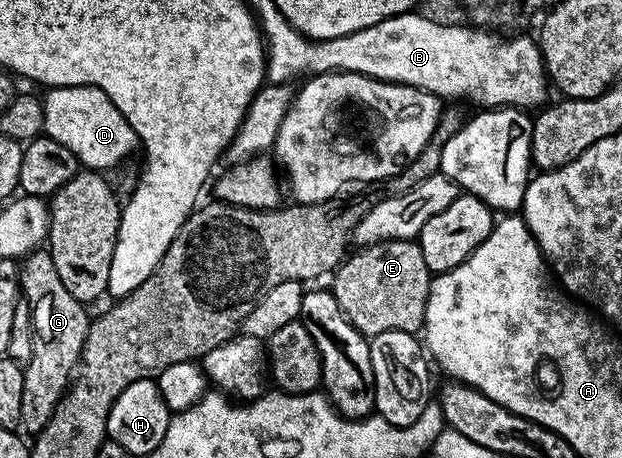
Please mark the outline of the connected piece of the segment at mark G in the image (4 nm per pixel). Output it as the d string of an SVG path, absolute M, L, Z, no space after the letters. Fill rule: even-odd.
M39 248L21 259L22 271L16 274L21 293L34 312L34 347L32 360L24 368L24 404L21 425L37 436L48 424L54 409L62 401L82 359L84 340L90 331L91 315L86 315L87 307L60 281L56 264L52 264L49 249Z

